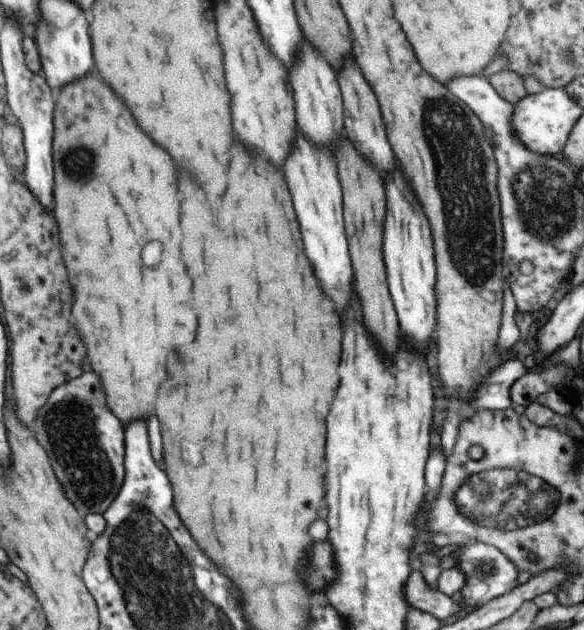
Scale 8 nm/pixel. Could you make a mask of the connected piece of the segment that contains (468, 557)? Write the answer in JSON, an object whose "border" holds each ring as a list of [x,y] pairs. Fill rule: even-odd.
{"border":[[[478,542],[468,543],[450,554],[455,559],[454,566],[457,566],[465,576],[462,588],[454,594],[460,601],[463,611],[477,609],[493,598],[509,593],[516,586],[516,567],[513,561],[495,546]]]}

